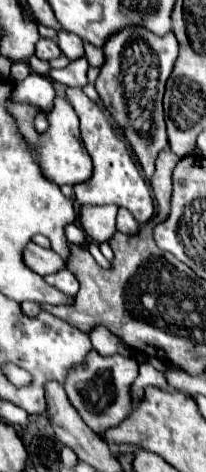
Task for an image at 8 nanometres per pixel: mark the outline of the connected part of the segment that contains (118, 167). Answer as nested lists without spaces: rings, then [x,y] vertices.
[[[67,89],[67,99],[79,115],[81,141],[83,141],[83,147],[87,149],[87,153],[93,161],[91,179],[73,186],[77,203],[81,207],[85,207],[85,205],[109,205],[109,203],[117,205],[117,207],[125,207],[133,213],[133,217],[141,225],[147,223],[155,215],[155,203],[153,203],[153,197],[151,197],[151,187],[143,179],[143,175],[139,173],[125,139],[115,135],[115,127],[113,127],[109,113],[97,103],[95,103],[95,113],[91,113],[93,103],[85,97],[85,93],[81,89]]]

